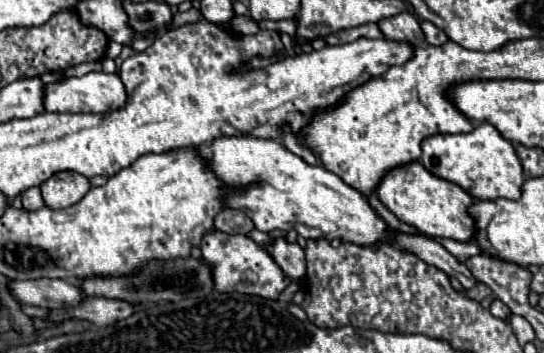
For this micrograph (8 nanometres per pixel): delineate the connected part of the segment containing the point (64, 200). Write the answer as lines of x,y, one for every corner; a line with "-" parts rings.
58,172
46,180
40,190
46,206
56,210
76,204
90,190
90,182
78,172

